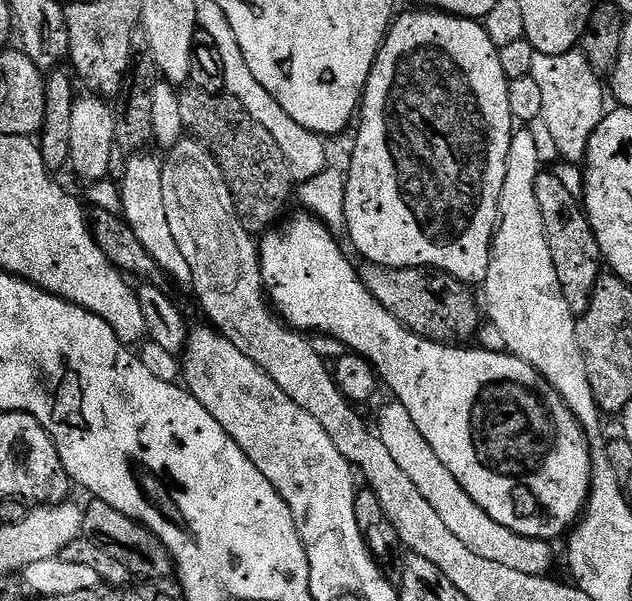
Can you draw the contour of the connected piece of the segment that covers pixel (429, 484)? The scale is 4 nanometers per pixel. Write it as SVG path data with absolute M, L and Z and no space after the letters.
M397 402L390 403L379 412L377 438L385 442L389 454L397 461L397 466L401 466L401 471L410 478L413 486L421 490L425 502L429 502L429 506L437 510L446 528L458 540L465 542L465 546L469 546L473 554L489 558L489 562L509 566L509 570L518 570L521 574L547 576L551 563L555 560L554 554L551 553L552 545L546 540L534 540L521 534L513 534L513 530L501 526L501 522L493 522L493 518L489 518L489 514L485 514L485 510L481 510L481 506L477 506L477 502L473 502L473 498L465 494L457 478L453 478L453 474L445 470L445 462L441 462L437 454L433 454L433 446L429 446L429 442L421 438L421 430L417 430L417 426L413 426L413 418L409 418L409 410L405 410L405 406Z

